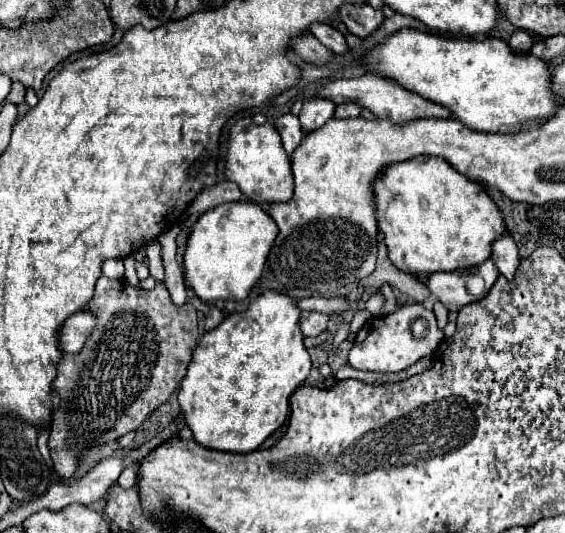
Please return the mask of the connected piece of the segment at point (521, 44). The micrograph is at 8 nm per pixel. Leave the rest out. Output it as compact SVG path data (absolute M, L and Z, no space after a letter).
M517 30L517 32L511 36L511 40L509 40L509 46L511 46L515 52L529 52L531 44L533 44L531 36L529 36L527 32L523 32L523 30Z

